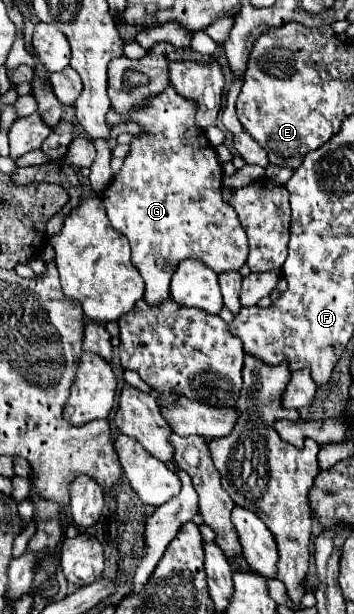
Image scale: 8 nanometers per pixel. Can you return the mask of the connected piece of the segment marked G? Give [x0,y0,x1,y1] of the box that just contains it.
[102,86,248,304]

